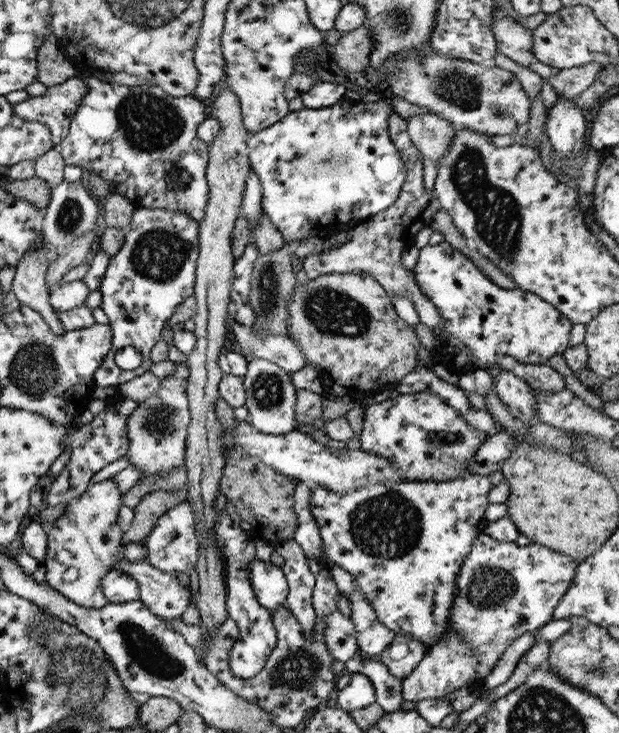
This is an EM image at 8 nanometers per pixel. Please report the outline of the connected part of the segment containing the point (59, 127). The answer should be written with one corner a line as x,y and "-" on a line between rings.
77,74
61,84
49,86
39,96
29,97
11,105
13,114
27,122
47,126
54,144
59,144
68,132
73,113
77,110
87,86

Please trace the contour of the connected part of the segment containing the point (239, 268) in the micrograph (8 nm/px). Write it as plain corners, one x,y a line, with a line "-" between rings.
249,238
245,245
243,254
233,261
232,266
232,282
230,286
229,300
226,304
226,326
229,330
229,340
233,346
245,355
248,359
263,359
281,367
285,372
291,373
301,370
305,366
305,359
301,356
301,351
293,342
291,337
279,336
279,334
267,334
267,336
259,336
257,332
251,330
253,325
253,310
249,308
249,287
251,285
251,271
254,260
258,257
257,249
253,245
253,239

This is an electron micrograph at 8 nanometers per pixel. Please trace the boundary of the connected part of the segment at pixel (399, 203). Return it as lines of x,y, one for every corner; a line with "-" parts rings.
391,111
389,117
387,117
387,134
389,140
397,149
399,158
403,161
406,170
398,198
385,210
365,218
361,224
353,226
351,230
347,231
348,238
345,240
345,244
333,246
325,252
311,254
311,256
303,258
302,261
296,262
296,265
305,272
308,280
319,278
323,274
367,274
381,286
391,300
397,298
397,296
409,298
409,302
413,304
421,324
425,324
431,330
433,336
439,336
441,332
445,332
443,323
441,323
441,315
437,312
437,307
419,291
412,271
405,270
401,266
401,253
413,246
411,242
414,236
423,227
428,226
435,211
440,207
435,199
434,192
429,193
424,190
421,155
410,141
406,120
395,111

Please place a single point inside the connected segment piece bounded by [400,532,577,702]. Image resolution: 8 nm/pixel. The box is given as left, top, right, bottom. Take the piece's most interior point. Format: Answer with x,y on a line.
503,590

